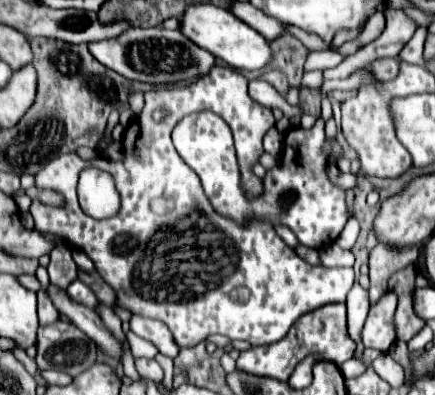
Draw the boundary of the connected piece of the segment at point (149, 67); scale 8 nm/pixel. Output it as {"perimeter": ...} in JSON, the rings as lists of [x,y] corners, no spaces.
{"perimeter":[[[130,27],[128,31],[120,33],[118,37],[96,41],[88,45],[92,55],[112,71],[120,73],[126,79],[140,81],[140,83],[178,83],[178,81],[192,81],[198,77],[206,77],[210,69],[216,65],[216,59],[196,47],[184,33],[168,31],[164,27]]]}

